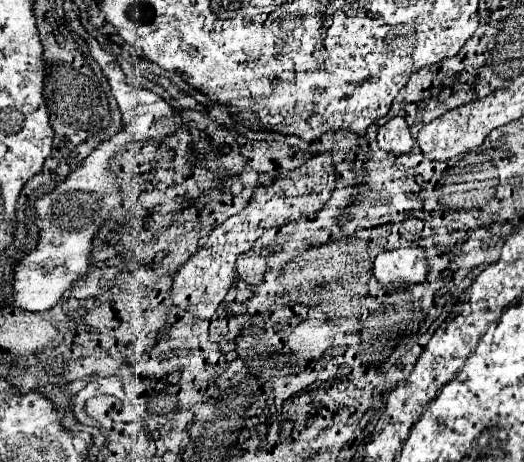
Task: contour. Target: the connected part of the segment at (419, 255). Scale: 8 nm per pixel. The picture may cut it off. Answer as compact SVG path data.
M421 247L385 251L375 257L373 271L379 283L419 283L427 275L427 263Z

